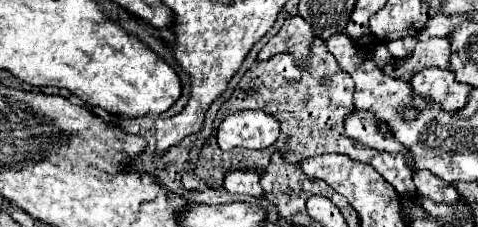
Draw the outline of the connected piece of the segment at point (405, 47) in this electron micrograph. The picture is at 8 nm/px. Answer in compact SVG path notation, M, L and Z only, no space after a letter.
M403 37L403 39L397 39L397 41L389 41L387 43L387 49L391 55L399 57L399 59L405 59L411 55L411 49L415 47L417 39L415 37Z

